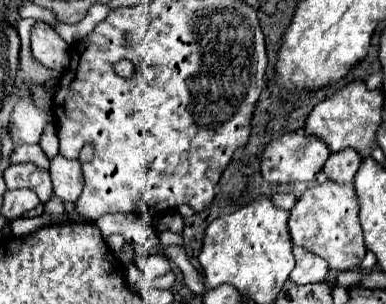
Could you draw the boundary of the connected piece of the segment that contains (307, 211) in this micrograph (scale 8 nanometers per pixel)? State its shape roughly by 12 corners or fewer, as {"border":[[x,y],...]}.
{"border":[[352,183],[304,191],[294,245],[348,271],[366,245]]}

